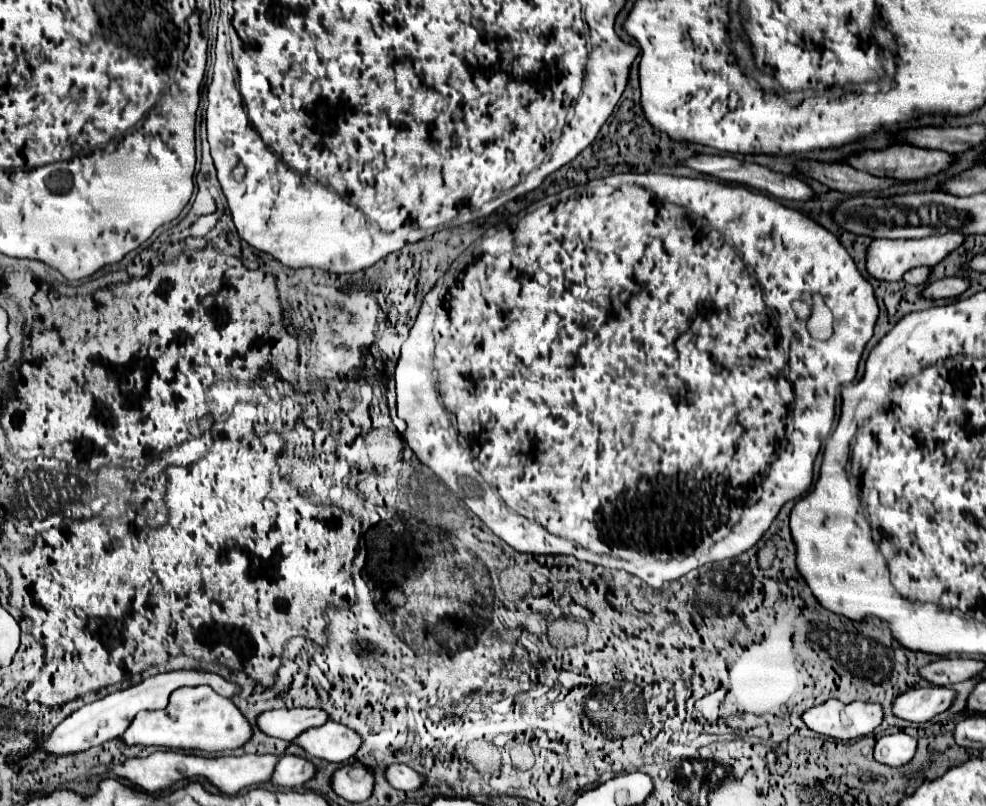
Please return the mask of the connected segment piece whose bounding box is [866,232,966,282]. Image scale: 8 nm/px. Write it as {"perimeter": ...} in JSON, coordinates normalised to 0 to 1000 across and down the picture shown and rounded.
{"perimeter":[[[961,288],[955,293],[941,293],[933,298],[884,298],[878,318],[878,330],[882,342],[890,347],[915,347],[915,342],[929,333],[929,330],[949,330],[953,328],[963,313],[978,303],[980,293],[974,288]]]}

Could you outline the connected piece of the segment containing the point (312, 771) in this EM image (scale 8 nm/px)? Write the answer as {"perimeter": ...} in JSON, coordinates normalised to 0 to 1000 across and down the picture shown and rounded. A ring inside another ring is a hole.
{"perimeter":[[[288,935],[284,940],[284,945],[280,948],[276,973],[290,975],[290,978],[306,978],[306,973],[316,968],[320,963],[320,958],[323,958],[323,953],[312,940]]]}

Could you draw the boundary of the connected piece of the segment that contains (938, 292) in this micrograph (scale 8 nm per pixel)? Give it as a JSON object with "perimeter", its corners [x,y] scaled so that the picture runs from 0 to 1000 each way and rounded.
{"perimeter":[[[968,342],[968,345],[957,345],[951,350],[945,350],[937,360],[937,367],[939,370],[970,370],[976,362],[980,362],[982,357],[984,357],[984,345]]]}

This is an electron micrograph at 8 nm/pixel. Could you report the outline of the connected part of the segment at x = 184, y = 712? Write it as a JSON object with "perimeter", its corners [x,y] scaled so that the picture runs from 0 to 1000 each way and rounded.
{"perimeter":[[[211,851],[183,854],[174,859],[172,871],[166,881],[142,883],[130,906],[122,913],[130,926],[158,926],[168,931],[203,931],[203,933],[227,933],[245,928],[258,911],[252,891],[239,878],[233,866],[219,861]]]}

